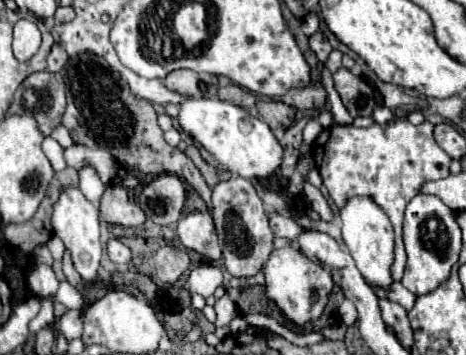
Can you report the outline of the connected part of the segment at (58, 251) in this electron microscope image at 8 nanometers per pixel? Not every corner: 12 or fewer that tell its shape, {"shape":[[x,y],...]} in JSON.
{"shape":[[52,236],[46,246],[52,252],[52,270],[62,278],[64,244],[58,236]]}

